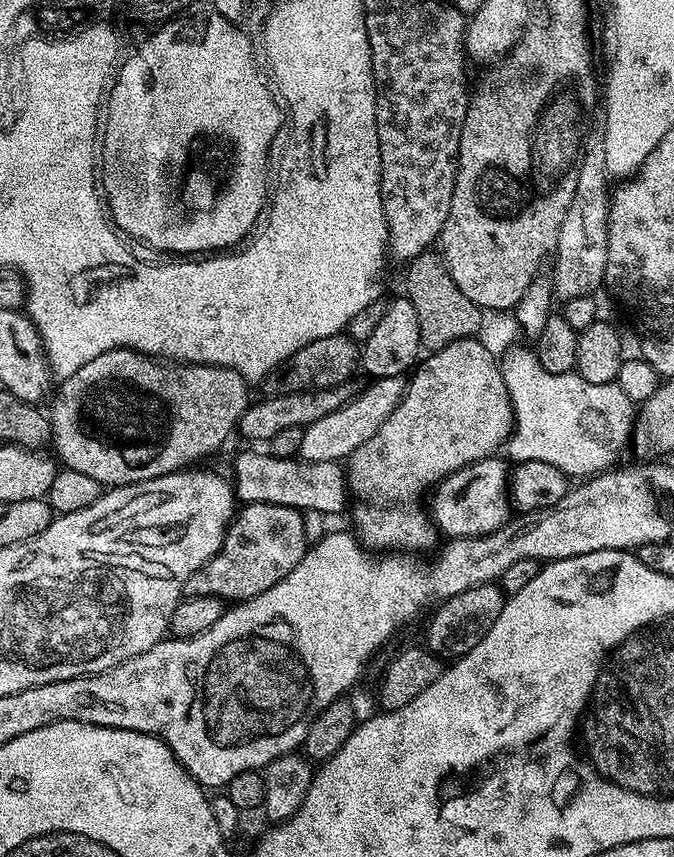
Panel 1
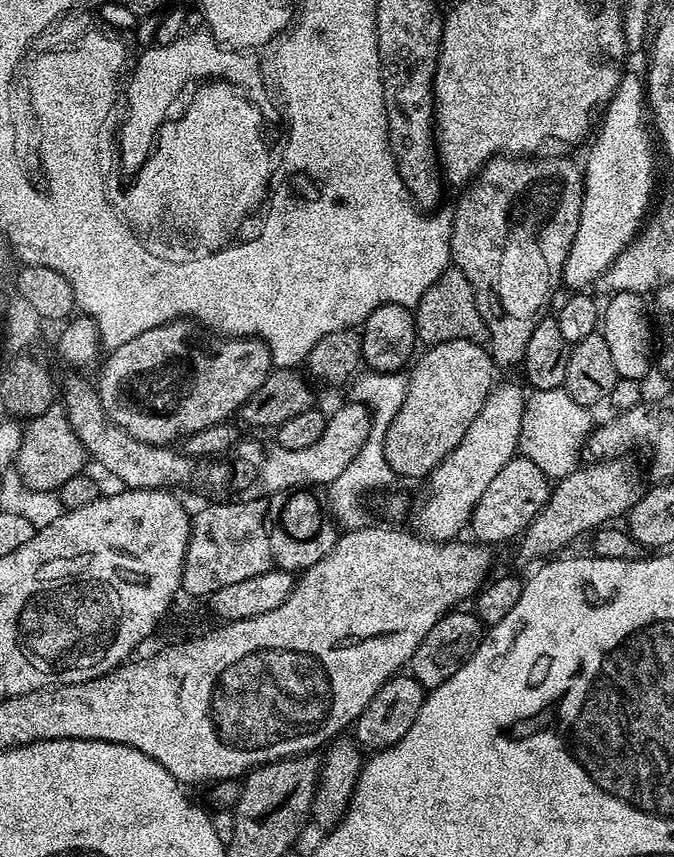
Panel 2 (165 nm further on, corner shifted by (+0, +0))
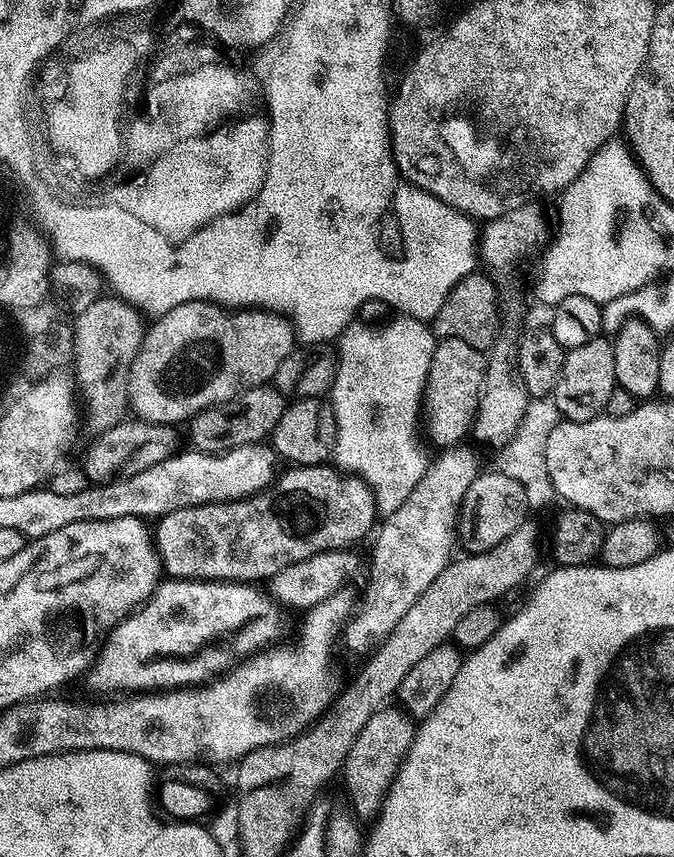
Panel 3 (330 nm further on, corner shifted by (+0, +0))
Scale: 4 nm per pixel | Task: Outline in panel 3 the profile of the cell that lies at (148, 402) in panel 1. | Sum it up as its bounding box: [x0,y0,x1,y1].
[126,300,298,425]

